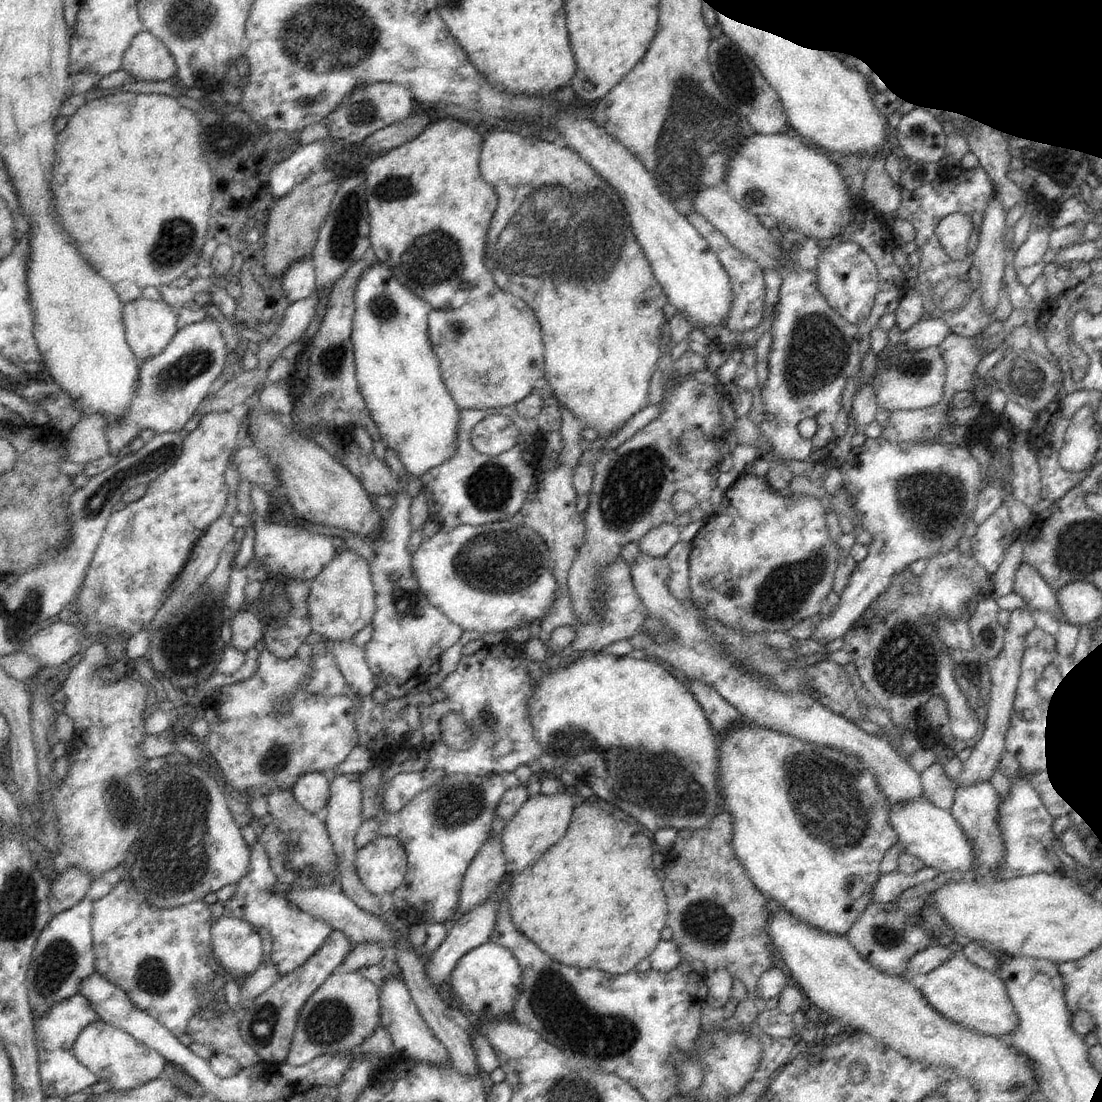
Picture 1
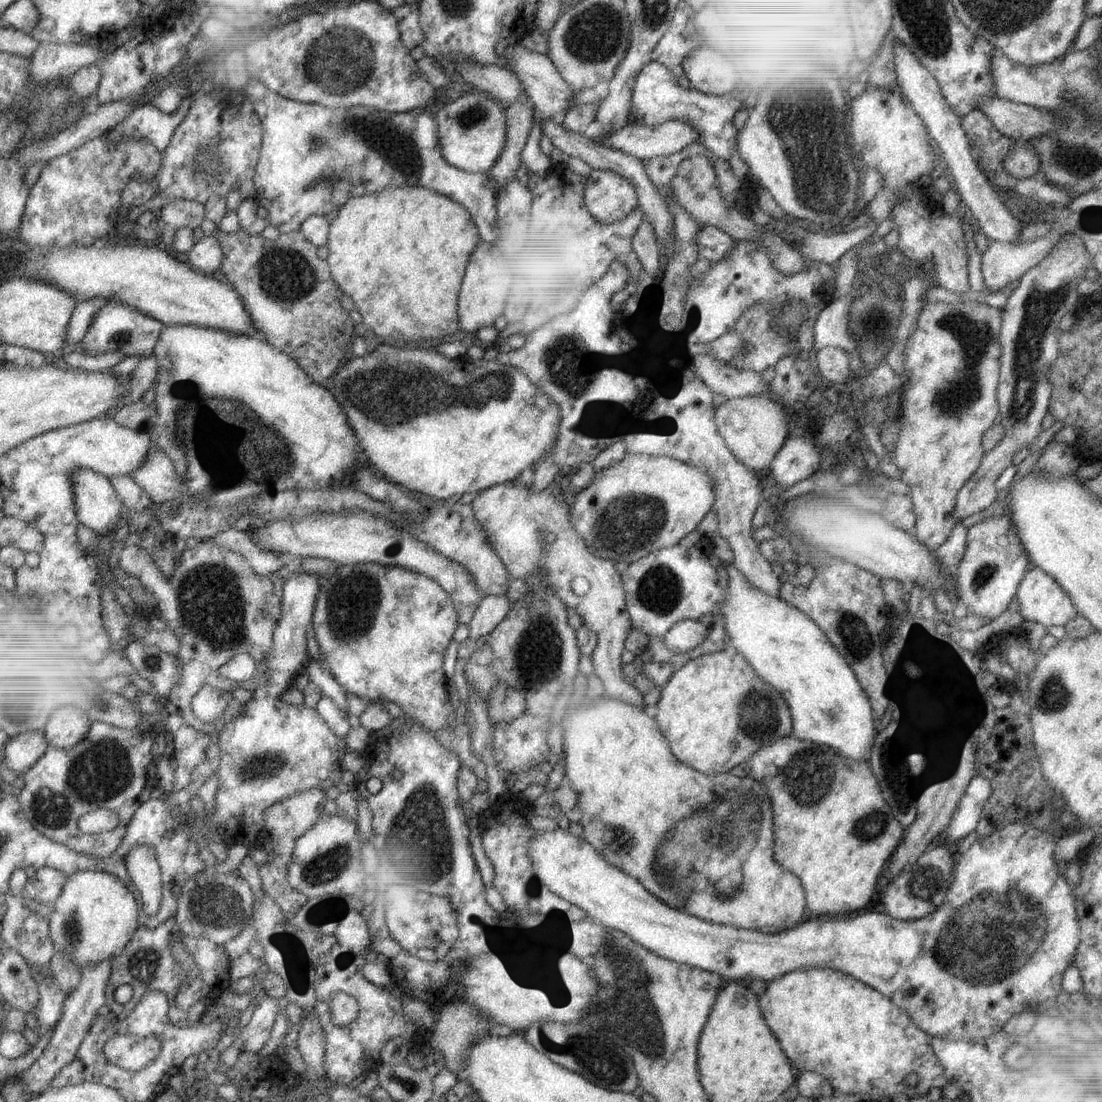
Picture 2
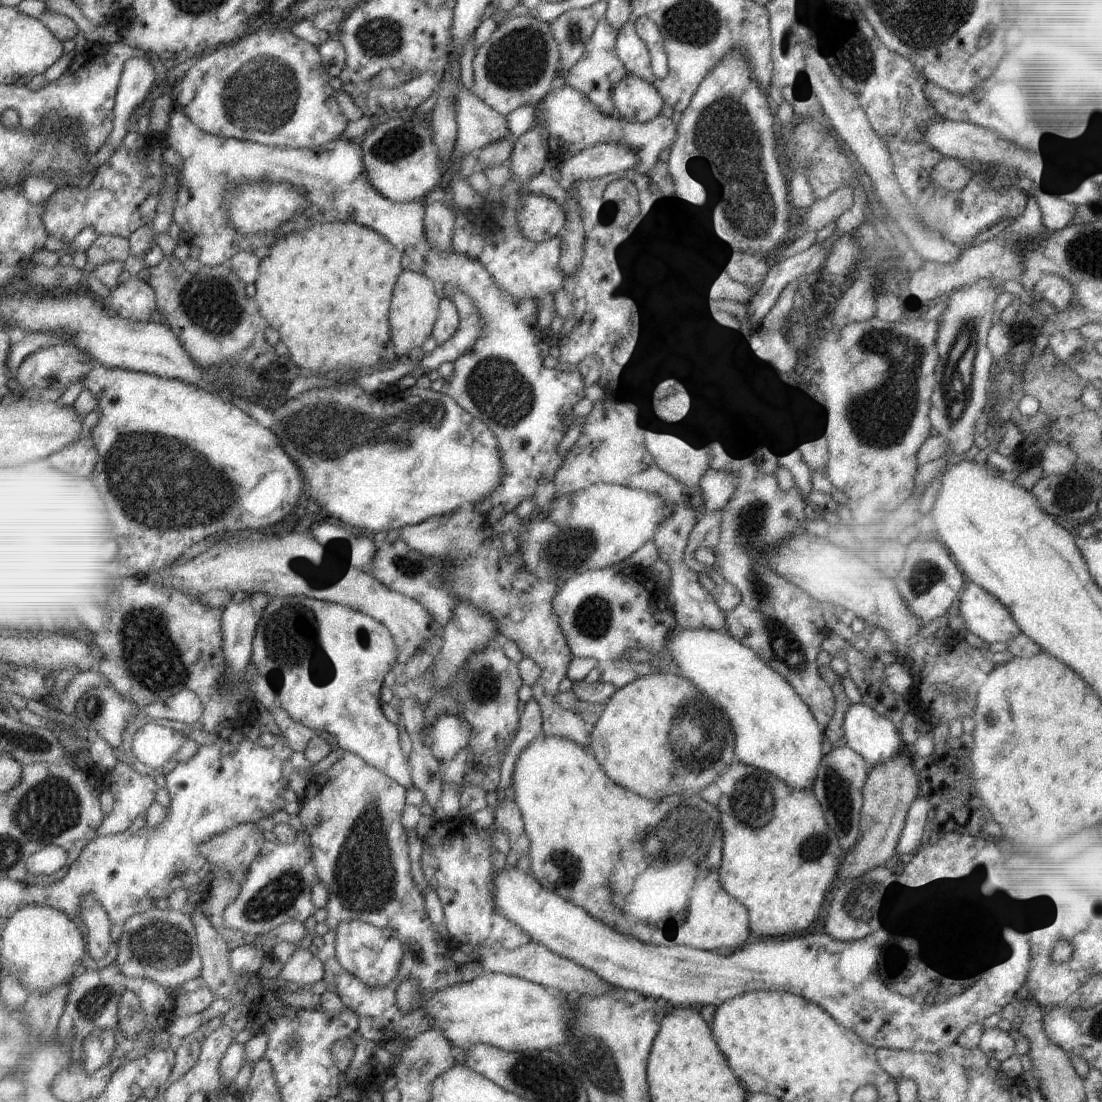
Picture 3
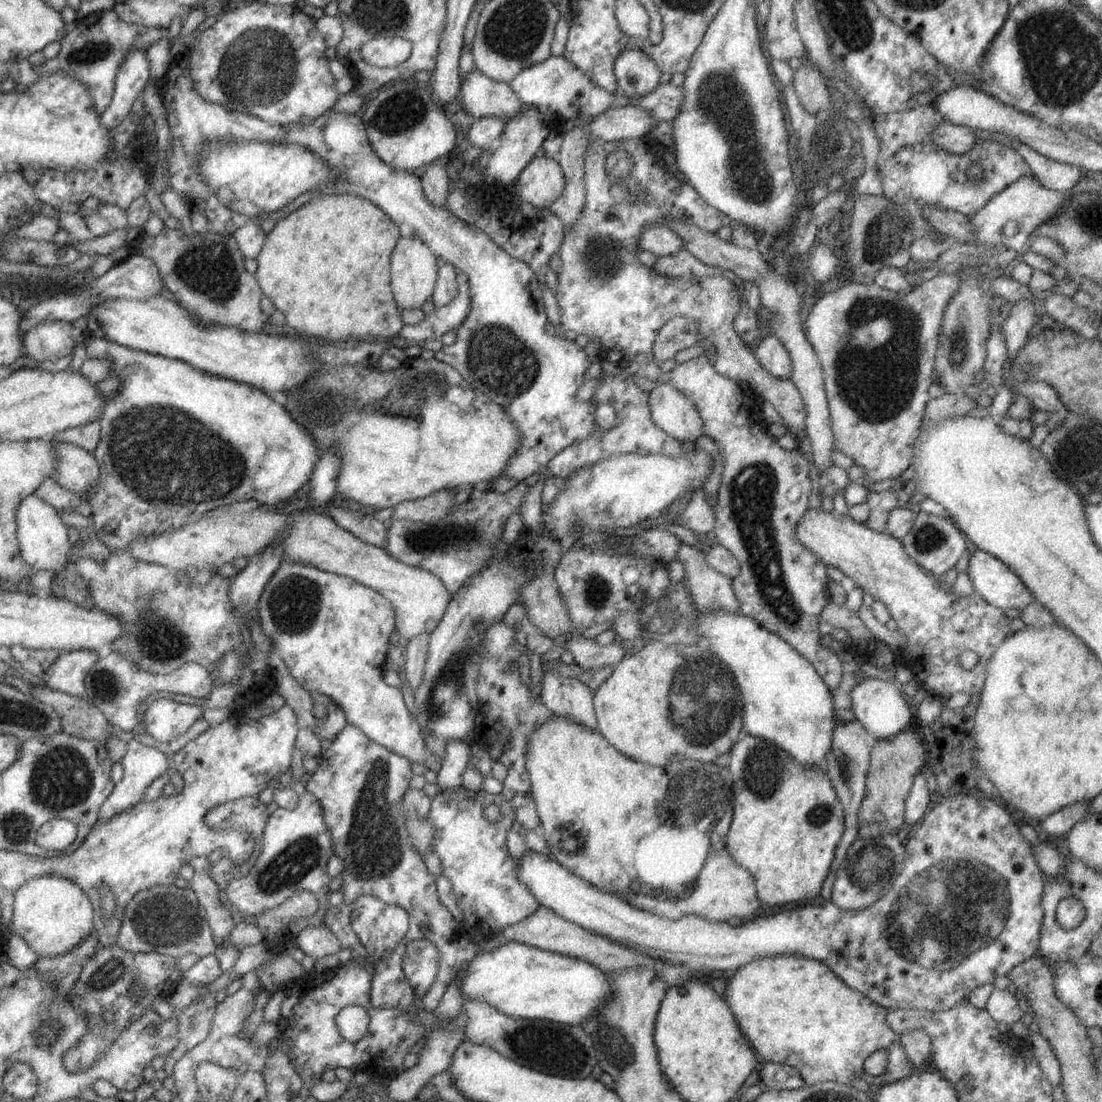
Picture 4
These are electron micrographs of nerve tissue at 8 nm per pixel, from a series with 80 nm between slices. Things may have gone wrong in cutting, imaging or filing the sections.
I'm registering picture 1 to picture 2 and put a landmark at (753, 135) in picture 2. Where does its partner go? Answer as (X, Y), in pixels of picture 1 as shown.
(224, 866)

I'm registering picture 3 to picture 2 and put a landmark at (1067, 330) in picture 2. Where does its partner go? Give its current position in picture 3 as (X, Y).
(997, 344)

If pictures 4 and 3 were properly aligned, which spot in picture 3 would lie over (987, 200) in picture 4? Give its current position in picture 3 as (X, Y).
(987, 236)

